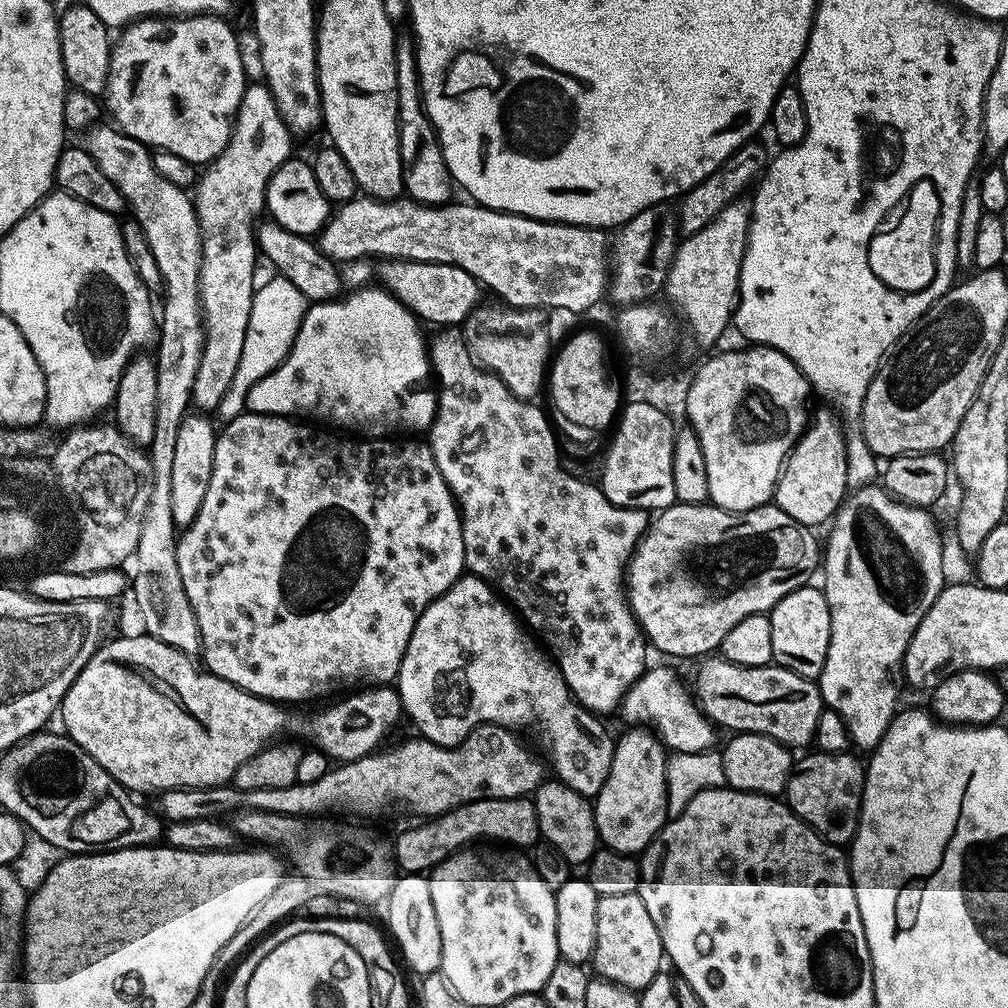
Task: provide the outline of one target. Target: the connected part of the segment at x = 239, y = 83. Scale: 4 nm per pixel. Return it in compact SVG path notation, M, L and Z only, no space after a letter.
M216 14L149 18L134 21L115 37L106 89L106 108L112 111L111 119L121 132L148 145L149 149L174 154L189 166L207 166L218 154L222 154L222 150L226 150L230 142L232 125L240 109L245 87L240 44L224 18Z

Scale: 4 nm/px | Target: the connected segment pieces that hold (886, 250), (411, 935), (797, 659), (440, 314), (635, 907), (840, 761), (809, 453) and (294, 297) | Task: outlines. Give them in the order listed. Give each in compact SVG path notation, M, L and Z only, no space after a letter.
M922 179L916 183L908 193L903 208L900 218L892 228L881 229L873 236L868 247L867 262L875 276L888 288L898 292L916 292L932 280L932 275L928 272L910 274L925 256L931 257L935 251L941 200L932 180Z
M404 874L393 883L386 901L388 928L404 955L403 963L423 978L437 971L442 958L442 938L438 934L438 918L434 914L434 902L430 899L430 882L424 874Z
M805 586L786 594L786 598L772 608L768 621L773 661L799 676L816 678L824 668L826 650L830 646L830 606L823 591L812 587Z
M381 259L377 264L380 264L376 268L379 287L387 290L391 296L398 297L425 325L460 326L481 307L482 286L458 266L386 259Z
M639 891L630 894L610 894L602 896L598 902L598 934L596 945L592 951L591 967L596 967L595 975L602 980L620 984L623 988L643 990L662 970L660 960L665 959L662 938L658 934L658 926L654 926L646 902L642 902Z
M813 751L813 756L804 756L795 761L791 776L788 777L786 803L792 813L799 816L808 827L813 828L823 840L837 846L851 845L856 837L856 827L860 825L860 801L864 798L864 778L866 768L852 757L851 751L821 752Z
M835 411L832 412L820 412L817 416L815 413L811 417L808 427L804 429L804 435L797 440L792 453L785 460L780 481L776 484L776 507L790 514L790 518L794 518L799 524L827 525L835 517L849 491L846 482L846 428L843 428L845 425L841 417Z
M279 274L273 277L273 280L268 280L265 284L263 281L252 295L246 343L242 346L242 362L238 366L238 374L234 374L234 382L230 382L230 390L226 390L226 398L222 398L220 403L218 416L221 416L221 421L233 420L245 411L248 391L273 372L288 356L310 307L310 301L302 294L302 290L298 290L298 286L294 286L294 282Z

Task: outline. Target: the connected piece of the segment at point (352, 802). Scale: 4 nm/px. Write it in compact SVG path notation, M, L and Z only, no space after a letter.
M483 723L472 730L461 744L453 748L443 748L434 742L423 738L404 740L393 748L381 747L357 760L345 760L329 767L318 782L305 784L291 784L281 788L249 787L243 796L241 789L236 786L221 786L219 788L171 788L169 792L159 793L160 808L158 812L165 821L177 824L198 818L213 819L218 812L231 814L243 805L245 809L254 812L273 812L279 816L295 816L297 818L312 818L319 812L328 812L331 808L345 808L348 812L384 812L395 804L404 804L408 812L414 812L418 818L435 818L454 810L458 806L468 804L471 800L489 800L490 798L518 798L535 793L536 789L546 779L546 764L541 761L522 741L517 733L502 725Z

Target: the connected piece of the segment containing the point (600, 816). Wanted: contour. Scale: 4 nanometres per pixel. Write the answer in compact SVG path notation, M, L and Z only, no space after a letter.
M632 726L615 741L609 776L594 797L596 835L603 847L613 852L643 853L669 819L669 753L655 732Z

